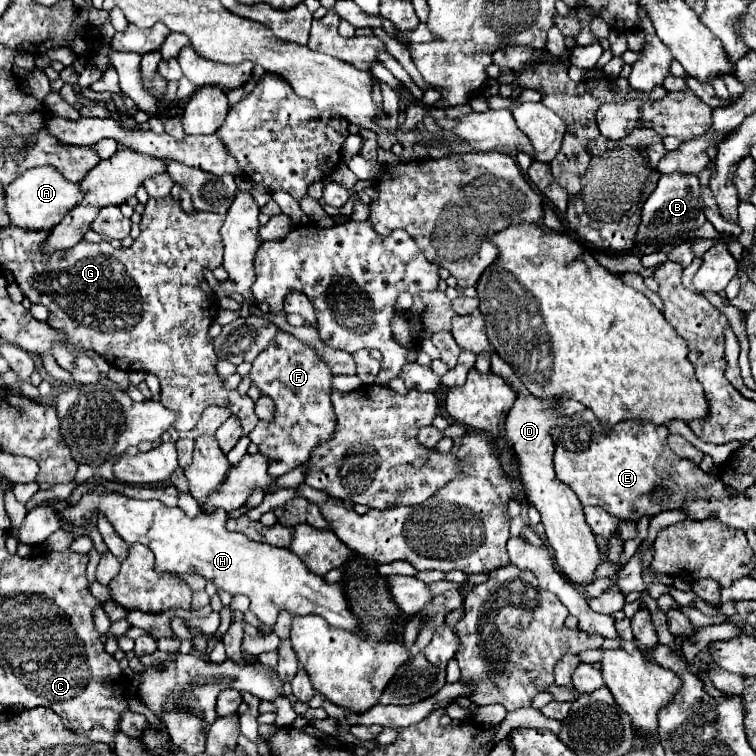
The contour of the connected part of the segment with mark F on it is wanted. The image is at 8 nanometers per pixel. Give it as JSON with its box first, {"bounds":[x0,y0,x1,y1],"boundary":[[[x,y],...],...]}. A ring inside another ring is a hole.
{"bounds":[248,332,336,478],"boundary":[[[280,332],[268,348],[256,356],[250,376],[252,384],[276,402],[276,418],[264,422],[264,426],[260,422],[248,436],[260,448],[260,454],[268,456],[268,474],[278,478],[292,468],[306,464],[310,452],[334,434],[336,418],[330,402],[332,372],[306,344],[292,334]]]}

